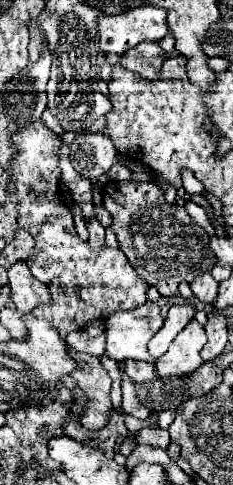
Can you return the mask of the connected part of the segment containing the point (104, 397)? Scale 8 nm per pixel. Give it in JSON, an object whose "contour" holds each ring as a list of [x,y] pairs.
{"contour":[[[72,349],[70,355],[78,363],[78,369],[72,373],[72,377],[78,381],[78,387],[88,395],[90,401],[88,409],[80,415],[80,423],[88,431],[100,431],[102,427],[106,427],[112,413],[110,403],[112,379],[98,357],[92,357],[88,353],[76,353]]]}

